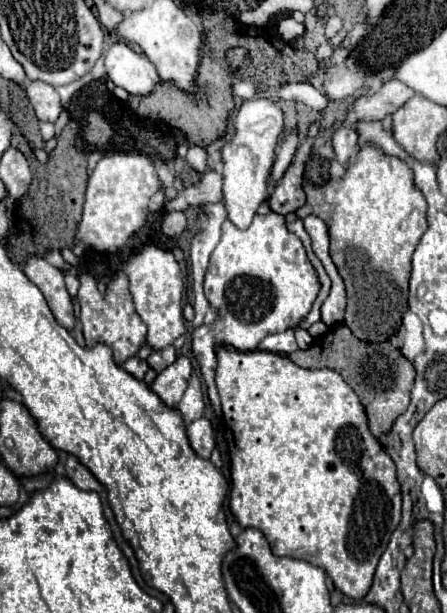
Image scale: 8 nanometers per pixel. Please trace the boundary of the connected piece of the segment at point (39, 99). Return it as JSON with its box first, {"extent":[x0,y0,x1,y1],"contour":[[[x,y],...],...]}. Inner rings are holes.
{"extent":[26,82,62,122],"contour":[[[28,82],[26,84],[26,94],[28,100],[38,116],[38,120],[46,120],[46,122],[56,122],[56,118],[62,112],[62,104],[60,104],[60,96],[58,92],[46,84],[46,82]]]}

